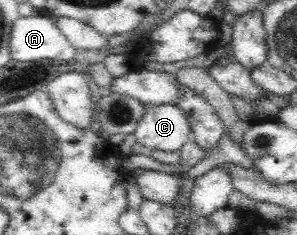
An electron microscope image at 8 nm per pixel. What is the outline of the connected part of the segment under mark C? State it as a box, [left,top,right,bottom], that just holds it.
[136,103,192,152]

